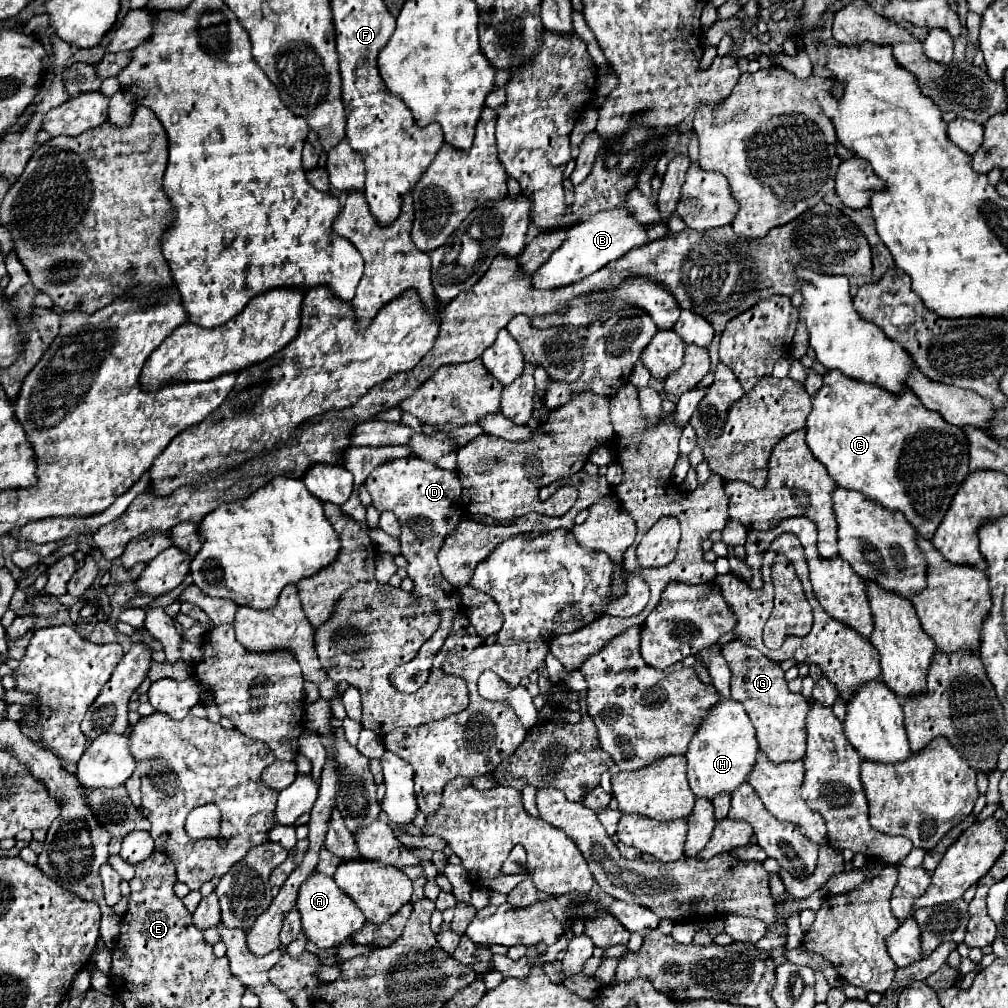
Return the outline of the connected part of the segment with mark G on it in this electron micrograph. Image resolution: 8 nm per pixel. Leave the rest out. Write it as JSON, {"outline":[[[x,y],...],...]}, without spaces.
{"outline":[[[733,640],[721,648],[723,658],[729,662],[731,668],[731,698],[741,702],[757,730],[757,740],[761,752],[771,762],[795,762],[805,758],[805,718],[811,706],[801,694],[789,692],[787,680],[779,664],[765,658],[753,646],[747,646],[741,640]]]}

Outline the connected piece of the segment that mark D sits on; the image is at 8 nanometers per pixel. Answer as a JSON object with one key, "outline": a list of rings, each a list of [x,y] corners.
{"outline":[[[413,456],[413,458],[399,458],[387,466],[379,466],[379,470],[371,472],[365,486],[373,496],[373,506],[377,510],[391,510],[401,522],[401,530],[403,530],[401,554],[409,562],[407,574],[415,582],[413,594],[429,596],[437,606],[441,606],[439,616],[443,622],[439,630],[433,634],[431,640],[427,640],[421,646],[419,654],[411,662],[403,664],[391,676],[391,682],[395,684],[395,688],[399,688],[401,692],[415,692],[423,686],[423,682],[427,682],[427,676],[433,666],[433,656],[443,648],[443,642],[447,640],[451,632],[455,614],[463,610],[459,590],[451,586],[449,582],[445,582],[437,564],[437,552],[441,550],[445,538],[457,530],[461,522],[459,518],[463,516],[463,508],[461,508],[463,484],[459,482],[455,472],[443,470],[439,466],[433,466],[431,462],[423,462],[421,458]]]}

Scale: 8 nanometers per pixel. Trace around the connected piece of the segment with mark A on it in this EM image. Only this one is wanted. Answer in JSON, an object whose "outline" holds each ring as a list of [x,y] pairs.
{"outline":[[[319,872],[311,874],[311,878],[307,878],[307,882],[299,888],[297,910],[301,914],[303,930],[305,930],[307,938],[317,948],[341,946],[365,924],[365,918],[363,918],[363,912],[359,910],[359,906],[355,906],[355,902],[351,902],[351,898],[347,898],[347,894],[343,894],[343,890],[337,888],[337,884],[331,876],[325,876]]]}

